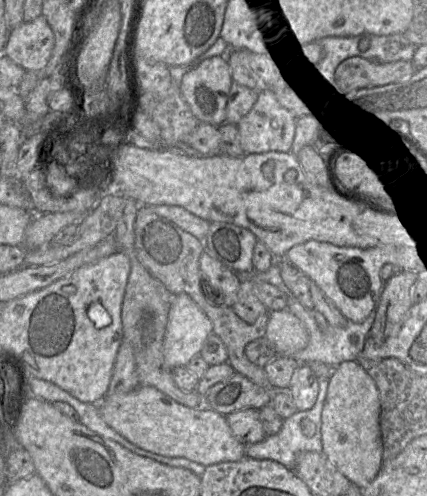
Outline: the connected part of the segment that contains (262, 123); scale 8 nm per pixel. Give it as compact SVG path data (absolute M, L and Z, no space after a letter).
M274 87L260 90L252 109L238 123L240 142L245 154L269 151L289 152L292 149L299 114L283 107L277 99Z

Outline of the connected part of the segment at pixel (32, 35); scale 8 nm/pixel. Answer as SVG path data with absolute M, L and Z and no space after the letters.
M43 15L9 31L4 54L25 71L44 68L54 48L54 33Z

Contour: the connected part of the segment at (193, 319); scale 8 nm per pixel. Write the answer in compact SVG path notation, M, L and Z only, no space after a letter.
M185 294L172 295L163 342L163 357L171 368L186 367L202 346L213 325L201 308Z

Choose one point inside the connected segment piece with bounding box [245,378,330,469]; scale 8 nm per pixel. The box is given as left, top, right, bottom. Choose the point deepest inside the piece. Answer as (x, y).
(301, 432)

